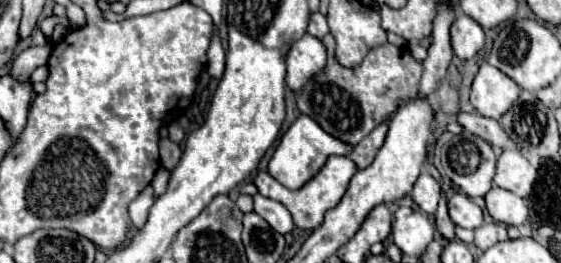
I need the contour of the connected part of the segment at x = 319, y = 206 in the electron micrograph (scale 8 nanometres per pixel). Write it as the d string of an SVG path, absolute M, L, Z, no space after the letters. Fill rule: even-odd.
M331 156L327 160L327 164L321 168L321 172L313 180L309 180L303 188L299 188L299 190L289 190L289 188L281 186L267 172L259 172L255 176L255 186L259 188L261 196L285 204L289 208L289 212L293 214L293 220L295 220L297 228L301 228L301 230L315 230L315 228L319 228L323 224L325 212L339 204L339 200L343 198L343 194L345 194L345 190L349 186L349 180L353 178L355 172L357 172L357 166L355 166L355 162L349 156Z

